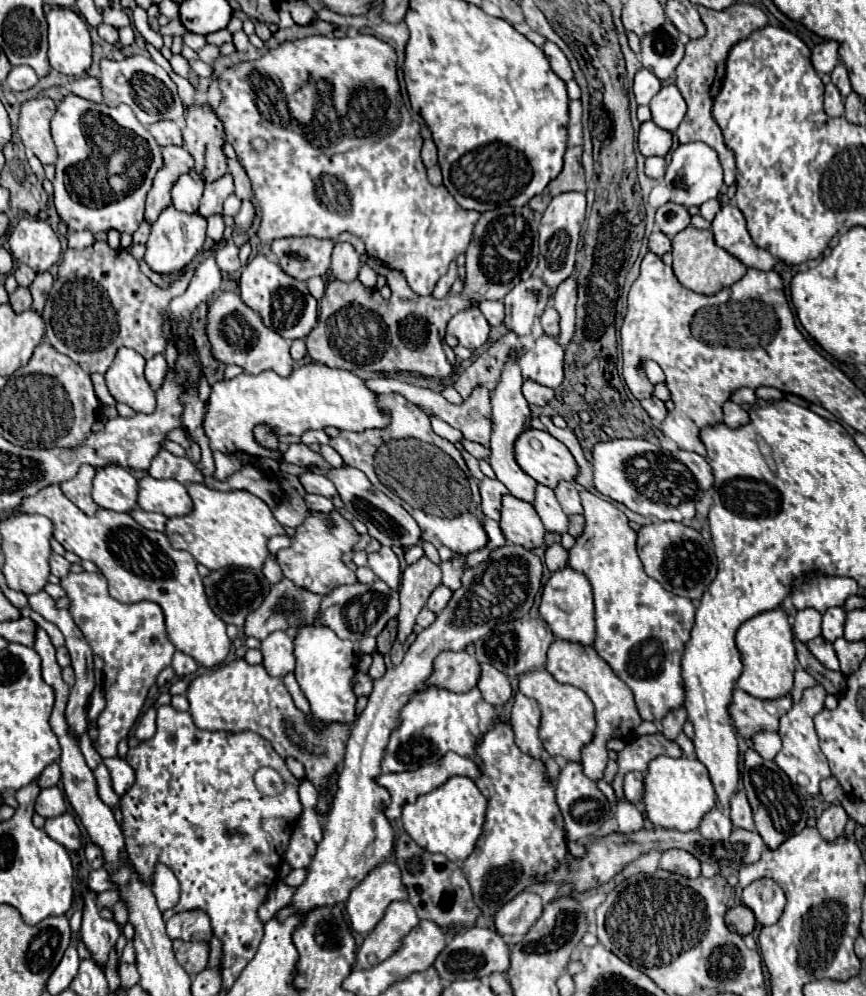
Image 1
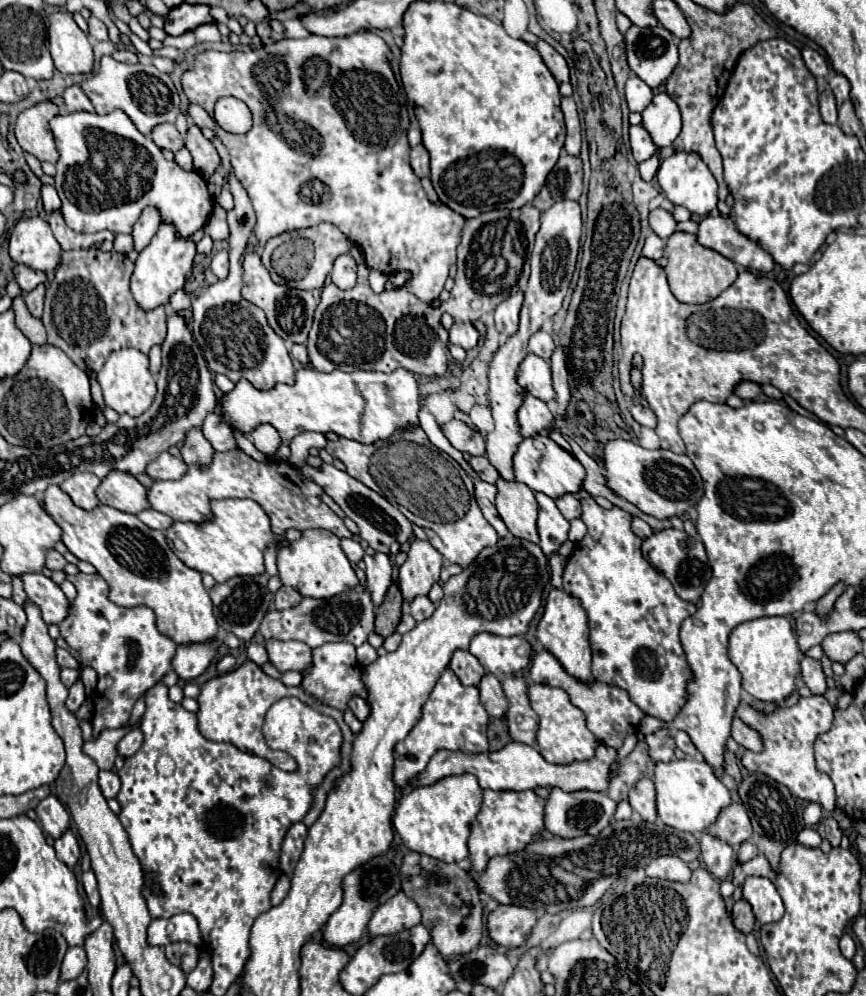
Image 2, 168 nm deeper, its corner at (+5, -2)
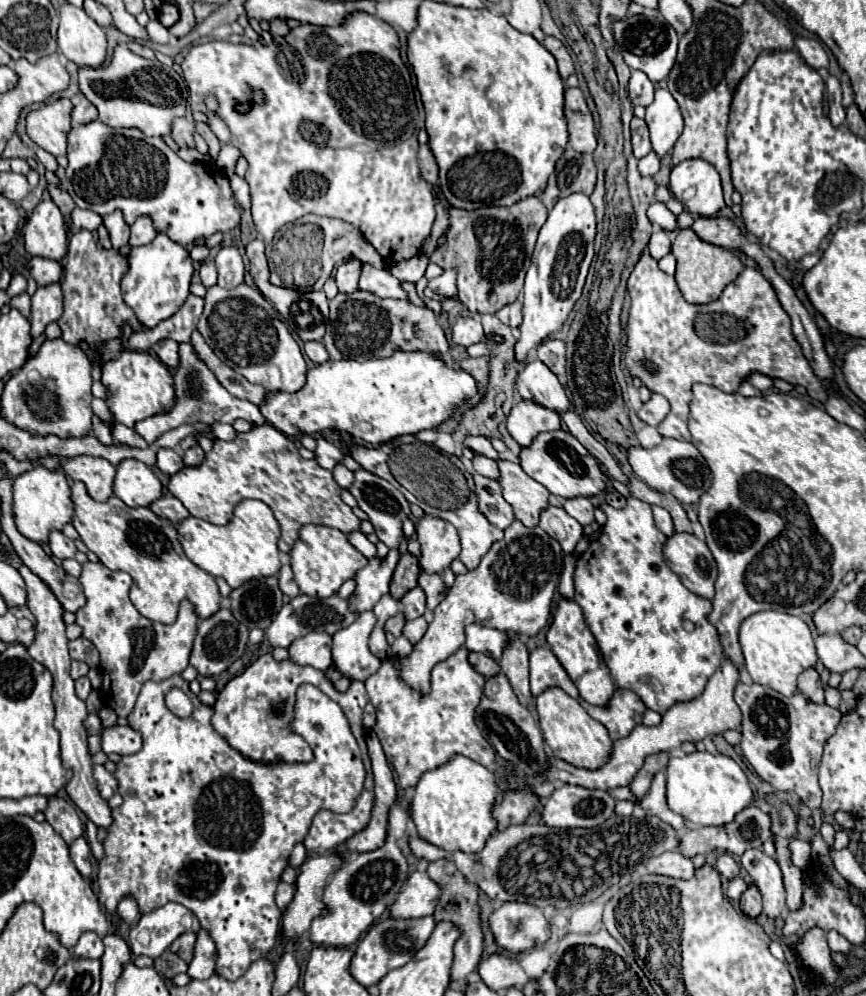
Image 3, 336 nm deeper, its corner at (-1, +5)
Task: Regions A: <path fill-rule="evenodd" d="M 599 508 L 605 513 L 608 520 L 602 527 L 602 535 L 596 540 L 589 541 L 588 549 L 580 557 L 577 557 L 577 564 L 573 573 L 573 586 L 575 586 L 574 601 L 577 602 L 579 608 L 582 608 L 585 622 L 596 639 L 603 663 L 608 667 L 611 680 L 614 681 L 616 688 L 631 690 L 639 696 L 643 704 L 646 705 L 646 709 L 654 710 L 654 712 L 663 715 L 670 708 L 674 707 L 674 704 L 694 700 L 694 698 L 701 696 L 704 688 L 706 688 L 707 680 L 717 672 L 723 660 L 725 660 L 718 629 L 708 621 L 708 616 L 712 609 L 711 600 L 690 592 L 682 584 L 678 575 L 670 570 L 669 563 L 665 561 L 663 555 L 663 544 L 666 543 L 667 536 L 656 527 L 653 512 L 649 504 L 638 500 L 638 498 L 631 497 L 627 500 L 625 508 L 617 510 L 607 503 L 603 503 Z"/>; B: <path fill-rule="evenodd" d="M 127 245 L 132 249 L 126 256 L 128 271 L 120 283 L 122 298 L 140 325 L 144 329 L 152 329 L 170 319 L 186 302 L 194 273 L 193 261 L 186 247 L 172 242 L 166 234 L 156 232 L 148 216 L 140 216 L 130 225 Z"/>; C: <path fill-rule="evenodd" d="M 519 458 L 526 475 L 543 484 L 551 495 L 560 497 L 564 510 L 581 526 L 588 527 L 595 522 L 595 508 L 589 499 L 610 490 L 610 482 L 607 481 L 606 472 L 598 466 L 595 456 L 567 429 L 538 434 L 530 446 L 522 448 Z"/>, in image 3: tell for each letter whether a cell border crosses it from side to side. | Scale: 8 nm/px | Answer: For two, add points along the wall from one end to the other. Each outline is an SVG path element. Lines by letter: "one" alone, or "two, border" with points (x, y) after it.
A: one
B: two, border (159, 233), (147, 243), (132, 248)
C: two, border (589, 498), (578, 496), (562, 499)

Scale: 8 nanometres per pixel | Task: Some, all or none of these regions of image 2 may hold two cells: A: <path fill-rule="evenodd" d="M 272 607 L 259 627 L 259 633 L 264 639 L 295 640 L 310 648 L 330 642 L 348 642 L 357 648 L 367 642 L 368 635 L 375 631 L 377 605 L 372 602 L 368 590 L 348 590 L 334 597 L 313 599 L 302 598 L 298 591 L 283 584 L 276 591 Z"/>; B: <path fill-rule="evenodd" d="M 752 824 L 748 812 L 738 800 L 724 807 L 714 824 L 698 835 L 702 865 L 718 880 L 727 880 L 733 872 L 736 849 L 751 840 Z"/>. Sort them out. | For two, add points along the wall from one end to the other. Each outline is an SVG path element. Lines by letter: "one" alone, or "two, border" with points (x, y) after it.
A: two, border (302, 598), (294, 606), (284, 609), (273, 608)
B: two, border (706, 830), (726, 841), (735, 849)

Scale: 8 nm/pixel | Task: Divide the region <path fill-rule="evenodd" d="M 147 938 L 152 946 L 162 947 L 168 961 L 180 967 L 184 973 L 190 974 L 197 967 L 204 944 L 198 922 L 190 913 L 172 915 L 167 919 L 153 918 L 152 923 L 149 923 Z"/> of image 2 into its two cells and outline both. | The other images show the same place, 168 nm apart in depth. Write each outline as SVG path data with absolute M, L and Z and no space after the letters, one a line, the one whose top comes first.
M190 913L172 915L167 919L153 918L149 923L147 938L152 946L162 948L175 942L188 942L199 949L204 947L198 922Z
M188 942L170 943L163 948L170 963L180 967L184 973L190 974L200 961L202 949Z

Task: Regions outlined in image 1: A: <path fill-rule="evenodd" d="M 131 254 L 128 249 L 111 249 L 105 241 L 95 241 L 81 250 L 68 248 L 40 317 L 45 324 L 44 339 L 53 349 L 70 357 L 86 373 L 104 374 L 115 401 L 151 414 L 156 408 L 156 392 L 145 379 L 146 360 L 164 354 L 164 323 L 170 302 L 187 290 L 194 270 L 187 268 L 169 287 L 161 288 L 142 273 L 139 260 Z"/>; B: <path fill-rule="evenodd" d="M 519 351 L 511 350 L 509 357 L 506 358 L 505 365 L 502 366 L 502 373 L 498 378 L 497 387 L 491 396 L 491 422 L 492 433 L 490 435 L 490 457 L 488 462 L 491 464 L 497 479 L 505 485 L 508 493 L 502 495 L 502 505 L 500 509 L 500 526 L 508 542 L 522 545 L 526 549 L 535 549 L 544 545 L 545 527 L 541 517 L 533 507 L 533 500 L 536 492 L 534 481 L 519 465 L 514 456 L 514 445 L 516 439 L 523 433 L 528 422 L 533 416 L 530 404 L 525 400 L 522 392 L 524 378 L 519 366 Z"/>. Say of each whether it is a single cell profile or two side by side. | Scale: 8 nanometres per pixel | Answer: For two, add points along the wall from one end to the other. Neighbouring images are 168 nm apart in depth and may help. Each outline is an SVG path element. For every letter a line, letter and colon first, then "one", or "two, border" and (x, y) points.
A: two, border (146, 359), (133, 348), (121, 346), (116, 351), (112, 363), (103, 373)
B: two, border (508, 492), (520, 498), (532, 504)

